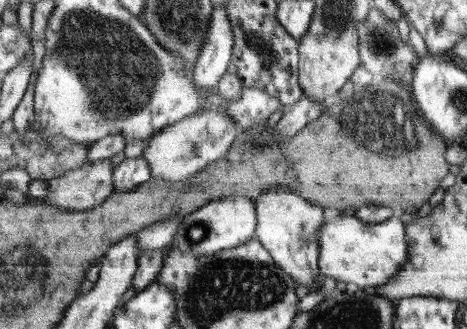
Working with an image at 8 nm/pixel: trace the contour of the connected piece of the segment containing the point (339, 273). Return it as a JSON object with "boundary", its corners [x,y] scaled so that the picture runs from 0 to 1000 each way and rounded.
{"boundary":[[[758,653],[694,672],[685,693],[685,827],[722,857],[799,878],[835,857],[878,784],[872,696],[854,663],[803,678]]]}

